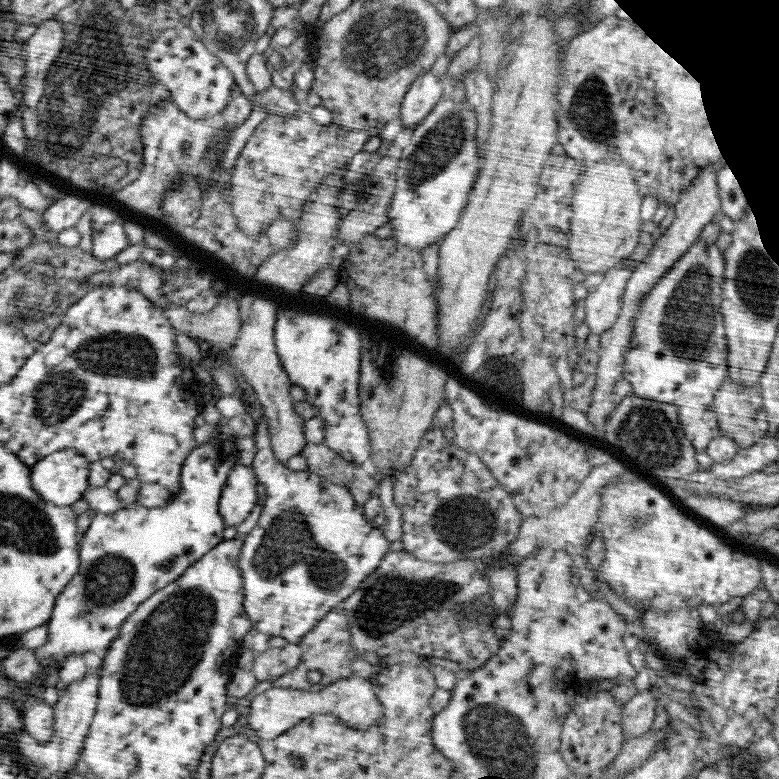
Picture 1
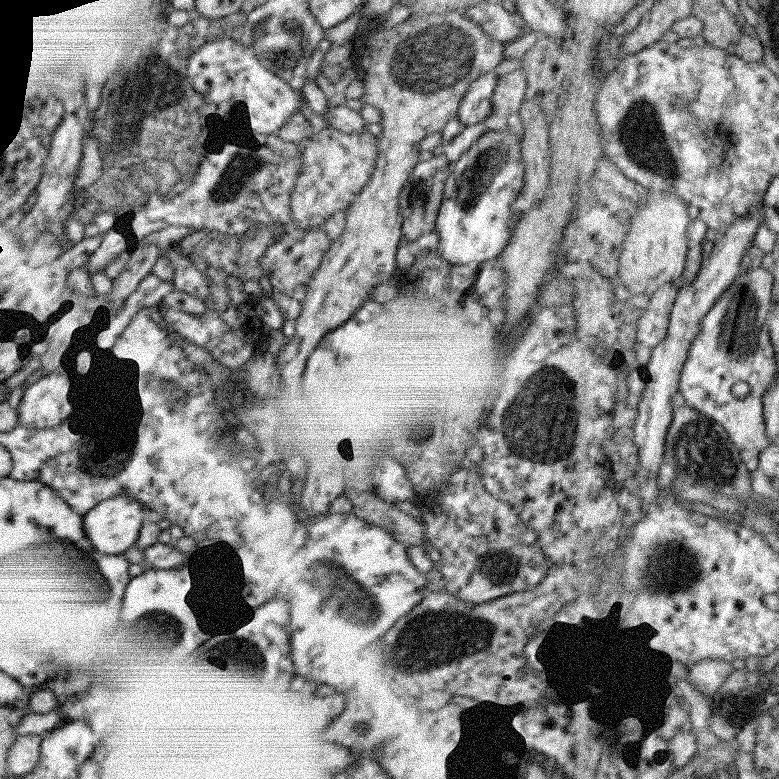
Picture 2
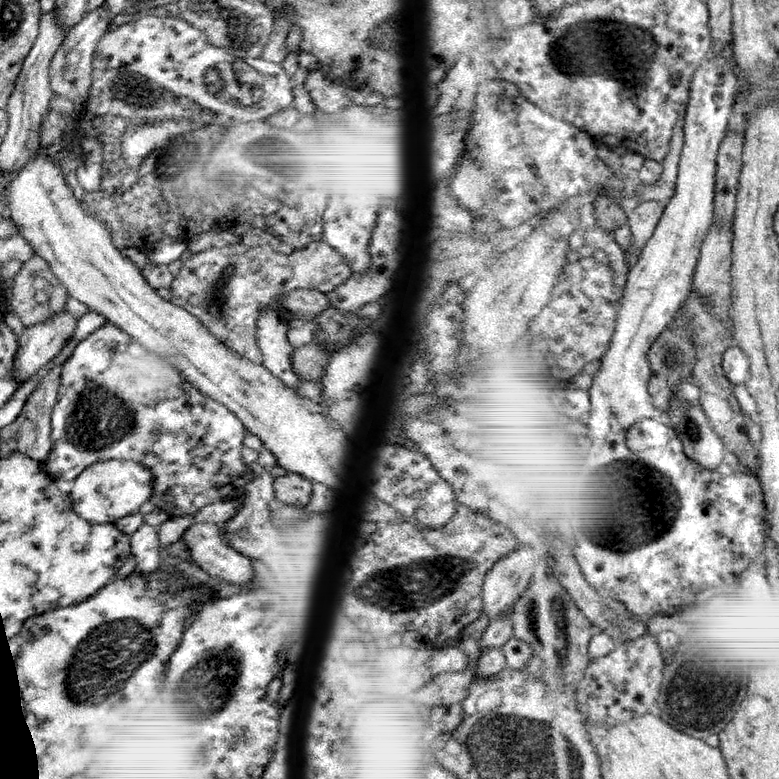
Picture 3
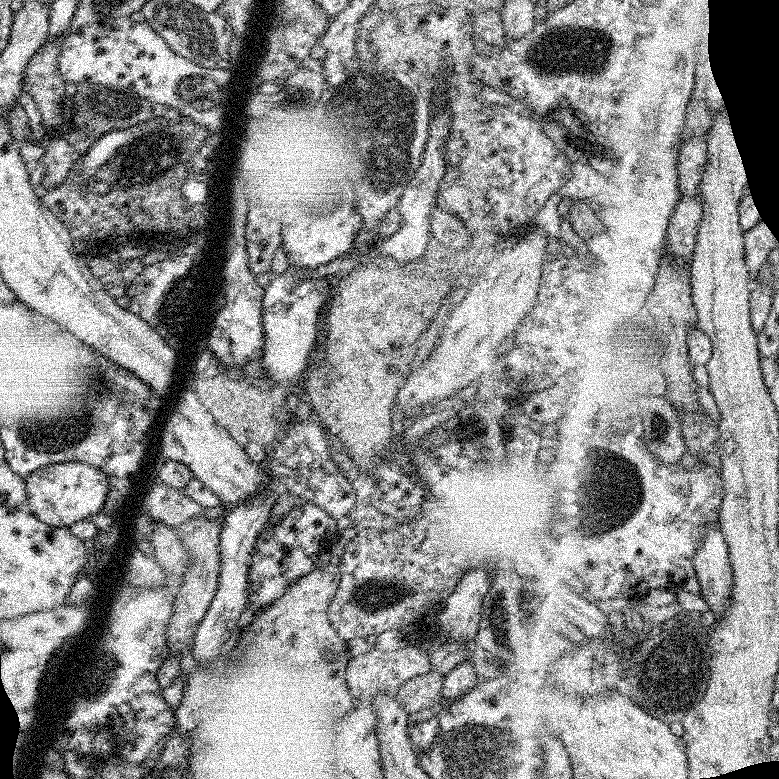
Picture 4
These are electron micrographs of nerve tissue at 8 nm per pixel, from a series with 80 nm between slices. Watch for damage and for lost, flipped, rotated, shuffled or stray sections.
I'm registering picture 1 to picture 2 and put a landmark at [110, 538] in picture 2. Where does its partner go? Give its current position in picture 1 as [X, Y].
[61, 487]

